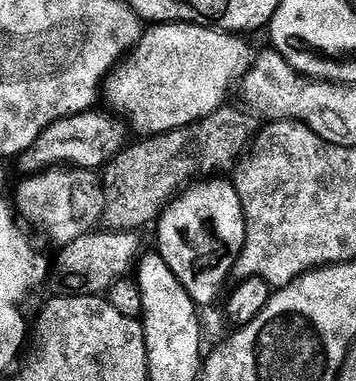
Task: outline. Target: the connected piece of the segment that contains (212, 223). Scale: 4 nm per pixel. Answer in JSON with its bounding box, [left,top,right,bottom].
[158,180,246,308]

